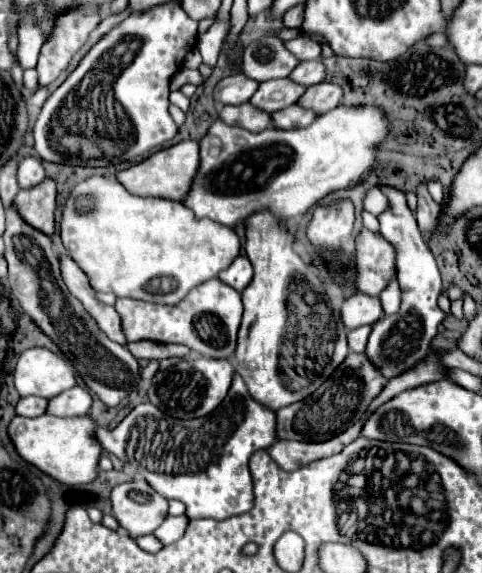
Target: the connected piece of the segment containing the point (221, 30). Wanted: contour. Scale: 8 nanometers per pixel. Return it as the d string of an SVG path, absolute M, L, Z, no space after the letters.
M215 22L203 36L199 36L199 50L201 50L201 56L203 56L203 64L207 66L215 66L215 58L219 56L219 48L229 32L231 24L229 22Z

